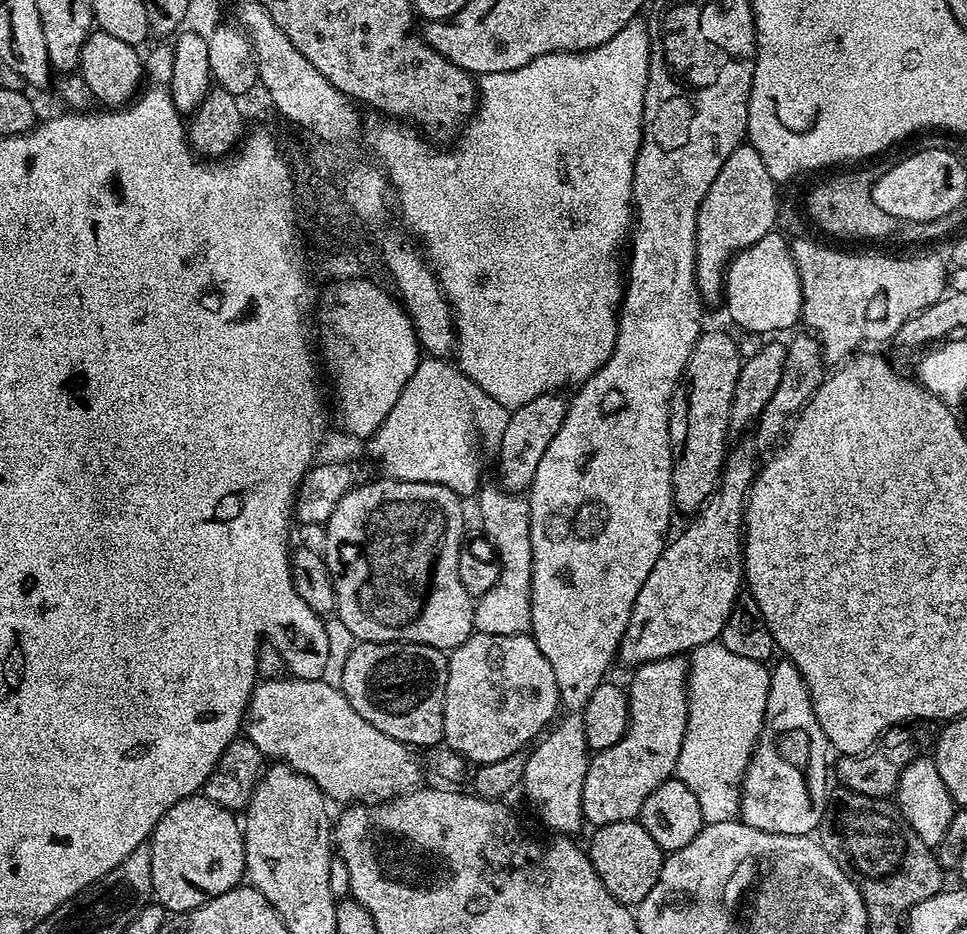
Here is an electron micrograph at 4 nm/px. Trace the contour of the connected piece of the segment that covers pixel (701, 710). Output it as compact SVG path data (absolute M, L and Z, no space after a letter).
M718 642L698 646L687 661L688 721L674 776L690 789L694 798L698 798L705 824L734 820L740 815L740 781L744 779L744 771L764 725L766 694L770 690L769 669L754 658L741 658Z

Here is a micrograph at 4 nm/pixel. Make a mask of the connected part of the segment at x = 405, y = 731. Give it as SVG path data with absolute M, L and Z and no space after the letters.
M357 642L346 661L340 691L382 734L417 749L431 749L444 739L447 673L445 649L425 644Z

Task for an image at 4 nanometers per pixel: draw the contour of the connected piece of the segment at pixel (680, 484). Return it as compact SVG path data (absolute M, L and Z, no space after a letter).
M701 331L694 342L694 350L690 350L680 383L672 391L668 433L672 447L672 503L677 513L698 513L720 483L721 468L730 444L730 402L734 398L741 363L740 346L735 335Z

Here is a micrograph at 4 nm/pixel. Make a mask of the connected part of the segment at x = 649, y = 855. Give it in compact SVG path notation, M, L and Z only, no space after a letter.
M639 819L626 822L610 822L599 825L595 829L592 841L586 844L586 851L598 878L602 878L602 886L619 904L635 906L654 890L654 882L658 882L658 874L664 865L665 852L658 842L646 834Z

